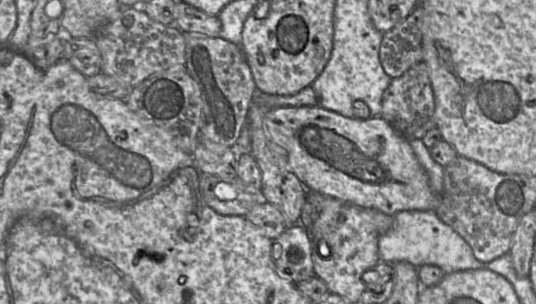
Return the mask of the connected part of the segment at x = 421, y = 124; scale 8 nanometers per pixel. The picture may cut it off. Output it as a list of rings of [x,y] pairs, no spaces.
[[[424,61],[413,65],[400,77],[391,79],[383,93],[381,117],[407,139],[422,139],[428,130],[436,127],[435,97]]]

